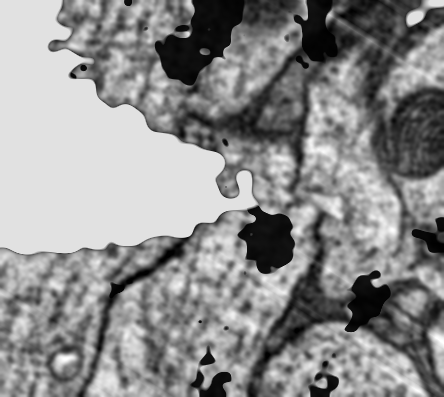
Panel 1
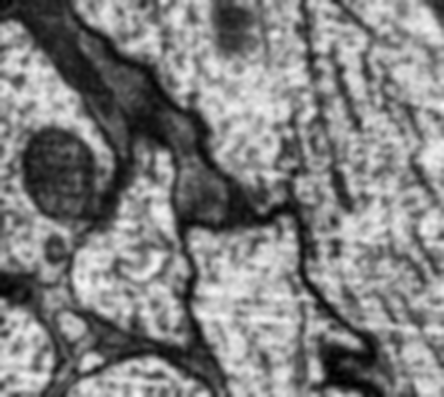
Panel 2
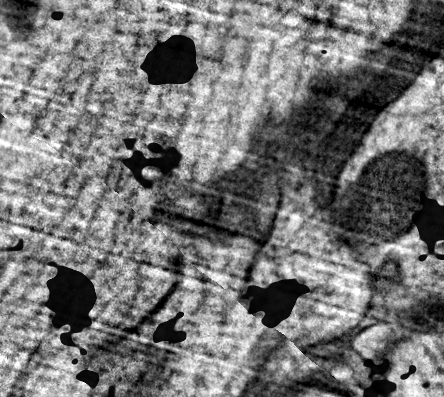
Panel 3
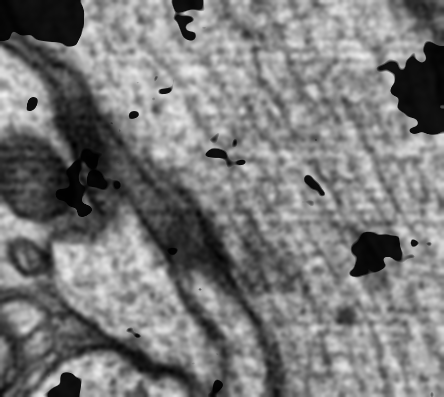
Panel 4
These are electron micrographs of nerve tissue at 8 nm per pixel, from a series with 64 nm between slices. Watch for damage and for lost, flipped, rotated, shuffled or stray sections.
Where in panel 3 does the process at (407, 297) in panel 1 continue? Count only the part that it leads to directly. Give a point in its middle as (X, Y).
(370, 342)

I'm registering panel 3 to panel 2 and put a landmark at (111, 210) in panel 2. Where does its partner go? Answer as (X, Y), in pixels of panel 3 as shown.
(339, 222)

